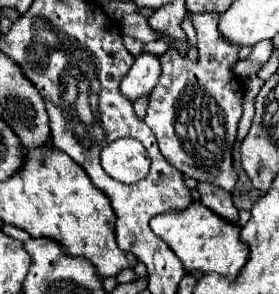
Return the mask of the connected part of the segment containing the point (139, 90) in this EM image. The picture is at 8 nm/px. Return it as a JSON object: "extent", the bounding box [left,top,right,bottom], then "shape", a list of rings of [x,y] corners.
{"extent":[119,54,161,102],"shape":[[[139,54],[131,70],[121,80],[121,86],[119,86],[121,94],[131,102],[143,96],[149,96],[159,82],[159,72],[161,72],[161,64],[157,62],[157,56]]]}

